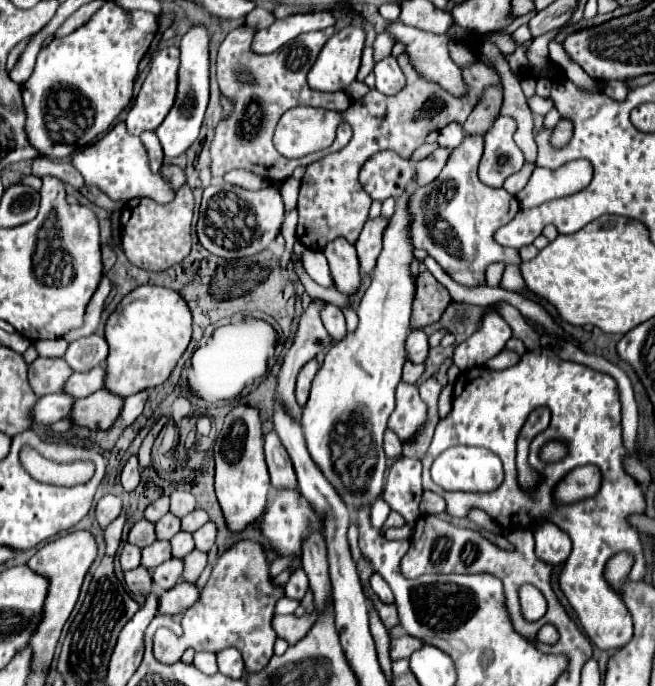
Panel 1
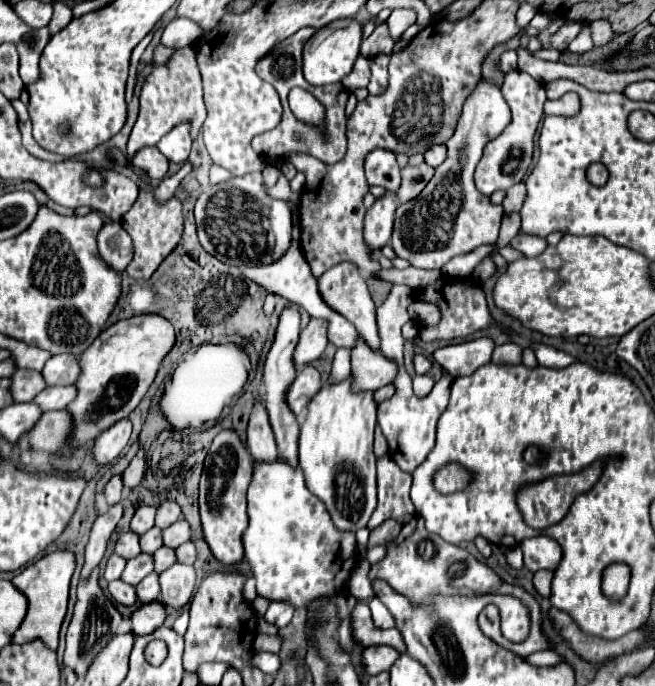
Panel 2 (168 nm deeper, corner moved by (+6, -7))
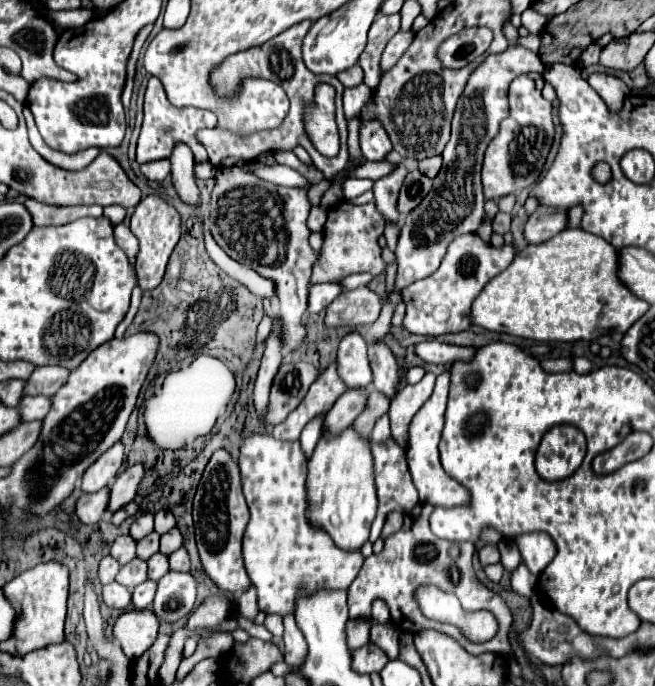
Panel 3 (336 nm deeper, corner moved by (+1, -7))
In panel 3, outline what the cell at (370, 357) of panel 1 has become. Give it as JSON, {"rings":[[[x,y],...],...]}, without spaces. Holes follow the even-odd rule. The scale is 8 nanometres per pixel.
{"rings":[[[350,425],[346,431],[334,435],[322,431],[314,453],[308,459],[308,493],[310,493],[310,521],[330,533],[334,543],[346,551],[360,549],[370,535],[370,523],[376,517],[376,487],[372,475],[370,437],[362,439]]]}

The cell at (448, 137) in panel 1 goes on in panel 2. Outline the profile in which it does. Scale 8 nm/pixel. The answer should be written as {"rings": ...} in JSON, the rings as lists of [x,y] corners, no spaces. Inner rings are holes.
{"rings":[[[433,145],[427,153],[425,153],[425,163],[431,167],[439,167],[445,159],[445,145]]]}

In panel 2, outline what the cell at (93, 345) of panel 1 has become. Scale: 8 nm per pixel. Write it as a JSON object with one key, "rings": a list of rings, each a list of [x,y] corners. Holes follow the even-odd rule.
{"rings":[[[55,355],[45,363],[41,375],[47,385],[73,385],[79,375],[79,357]]]}

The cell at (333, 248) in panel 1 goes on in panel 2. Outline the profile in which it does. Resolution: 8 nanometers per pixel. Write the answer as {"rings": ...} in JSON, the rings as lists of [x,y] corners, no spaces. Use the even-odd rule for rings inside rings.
{"rings":[[[341,263],[337,267],[331,267],[329,271],[325,271],[325,275],[321,275],[317,279],[319,285],[319,295],[321,299],[339,315],[343,315],[345,319],[349,319],[355,329],[361,333],[361,339],[367,343],[367,347],[371,347],[373,351],[377,351],[379,345],[379,331],[377,331],[377,321],[375,321],[375,305],[373,299],[367,291],[365,279],[359,275],[357,267],[351,267],[349,263]]]}

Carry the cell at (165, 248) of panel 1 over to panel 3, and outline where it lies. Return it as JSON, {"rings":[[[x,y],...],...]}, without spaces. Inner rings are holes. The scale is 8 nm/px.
{"rings":[[[148,195],[138,205],[136,211],[130,217],[130,229],[140,241],[140,253],[136,257],[136,273],[138,273],[138,285],[148,291],[158,287],[158,283],[164,277],[164,269],[168,263],[170,253],[174,251],[180,235],[182,235],[182,221],[180,213],[166,203],[160,195]]]}

